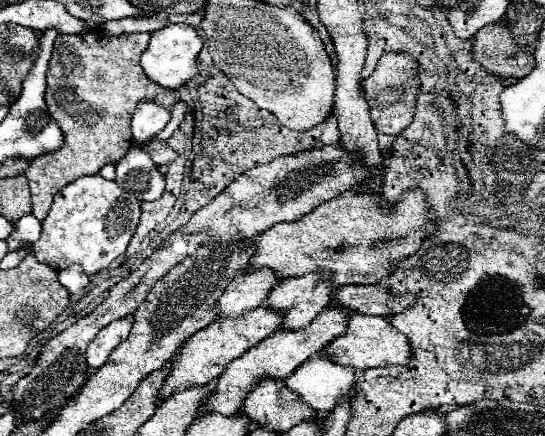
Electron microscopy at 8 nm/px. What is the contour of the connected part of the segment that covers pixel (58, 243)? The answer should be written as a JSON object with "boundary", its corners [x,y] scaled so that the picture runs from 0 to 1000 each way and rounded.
{"boundary":[[[182,399],[149,404],[130,417],[108,450],[79,505],[75,546],[61,560],[61,583],[72,601],[116,619],[130,606],[152,610],[167,633],[196,615],[215,587],[229,583],[259,495],[259,463],[229,440],[215,417],[200,417]]]}

